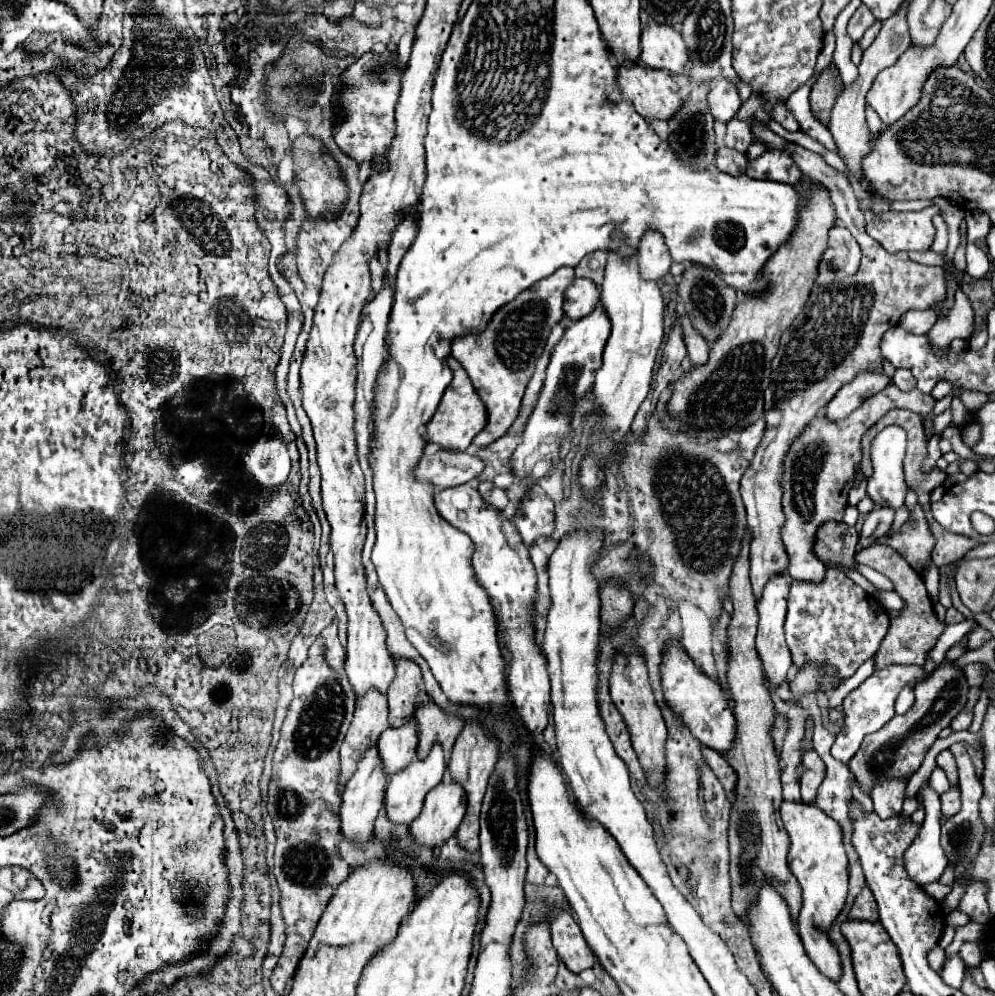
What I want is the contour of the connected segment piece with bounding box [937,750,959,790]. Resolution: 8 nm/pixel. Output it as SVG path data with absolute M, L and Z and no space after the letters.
M943 750L939 756L937 756L937 766L941 770L945 770L951 786L955 786L959 790L959 774L957 774L957 764L955 764L955 758L949 750Z

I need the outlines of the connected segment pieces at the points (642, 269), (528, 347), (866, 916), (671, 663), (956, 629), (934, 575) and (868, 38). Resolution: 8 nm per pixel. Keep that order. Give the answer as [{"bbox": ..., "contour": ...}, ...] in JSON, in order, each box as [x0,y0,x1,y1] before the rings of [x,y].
[{"bbox":[639,232,671,282],"contour":[[[649,232],[647,238],[641,240],[639,246],[639,274],[643,280],[657,282],[661,280],[671,266],[671,256],[667,246],[663,244],[663,236]]]},{"bbox":[453,268,575,448],"contour":[[[561,268],[555,276],[541,280],[527,292],[519,294],[511,304],[503,306],[487,326],[487,332],[479,336],[463,336],[453,344],[453,358],[461,362],[469,374],[477,394],[487,406],[487,428],[475,436],[473,444],[477,448],[489,446],[507,434],[521,410],[523,392],[533,376],[535,362],[547,342],[551,328],[563,318],[563,296],[567,286],[575,280],[573,268]]]},{"bbox":[849,886,879,920],"contour":[[[865,886],[861,890],[861,894],[857,896],[853,908],[851,908],[851,914],[849,914],[851,920],[877,920],[879,918],[879,912],[877,912],[877,902],[871,894],[871,890]]]},{"bbox":[661,642,735,754],"contour":[[[677,642],[667,644],[661,664],[661,678],[663,678],[663,692],[667,702],[671,704],[673,712],[683,718],[683,722],[691,728],[691,734],[707,748],[725,754],[733,748],[735,742],[735,714],[725,700],[725,692],[719,684],[715,684],[707,674],[703,674],[691,660],[691,656],[679,646]]]},{"bbox":[929,620,973,664],"contour":[[[965,620],[965,622],[961,622],[961,624],[951,624],[951,626],[947,626],[947,630],[945,630],[945,632],[941,634],[941,638],[937,640],[935,648],[929,652],[929,658],[933,658],[937,664],[941,664],[941,662],[945,660],[947,650],[949,650],[953,644],[957,644],[957,642],[967,634],[967,630],[971,628],[971,624],[973,624],[973,620]]]},{"bbox":[925,564,941,606],"contour":[[[929,564],[927,572],[925,572],[925,584],[927,584],[927,592],[931,596],[931,602],[933,606],[937,604],[937,596],[939,596],[939,582],[941,582],[941,576],[939,576],[939,570],[935,564]]]},{"bbox":[859,20,881,50],"contour":[[[876,20],[875,23],[865,32],[861,40],[859,41],[860,48],[866,50],[874,41],[881,29],[881,21]]]}]

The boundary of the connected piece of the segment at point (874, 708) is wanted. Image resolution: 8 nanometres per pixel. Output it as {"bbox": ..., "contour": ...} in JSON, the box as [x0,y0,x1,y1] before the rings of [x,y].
{"bbox":[831,666,923,762],"contour":[[[885,666],[879,672],[873,672],[873,676],[869,676],[857,690],[853,690],[845,700],[843,700],[843,710],[845,710],[845,720],[843,720],[843,728],[835,738],[835,744],[831,748],[831,754],[841,760],[841,762],[849,762],[851,756],[859,750],[863,738],[879,728],[883,728],[893,716],[893,704],[897,694],[901,692],[903,686],[907,686],[909,682],[913,682],[915,678],[923,676],[923,668],[919,666]]]}

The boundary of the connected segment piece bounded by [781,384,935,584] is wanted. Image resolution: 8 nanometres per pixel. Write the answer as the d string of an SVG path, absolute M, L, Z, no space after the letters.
M889 384L883 392L869 396L857 410L853 410L843 420L829 420L825 416L815 416L805 426L805 430L793 440L783 462L783 478L781 478L783 512L785 512L781 538L789 556L787 572L791 574L791 578L801 582L815 582L815 584L825 580L827 568L815 556L813 544L817 538L817 530L825 522L829 520L839 522L843 518L849 490L853 488L855 474L861 468L861 452L859 452L861 436L893 408L905 408L917 412L919 416L927 416L933 410L933 406L935 400L929 394L923 394L919 390L903 392L893 384Z

